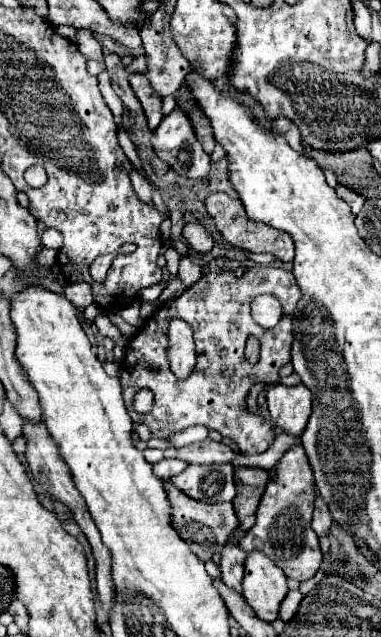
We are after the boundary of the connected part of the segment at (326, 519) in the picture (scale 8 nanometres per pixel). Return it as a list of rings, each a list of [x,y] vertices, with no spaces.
[[[316,490],[316,508],[314,508],[314,520],[312,520],[312,530],[316,534],[326,534],[330,530],[330,524],[332,524],[332,516],[328,512],[328,506],[326,502],[320,498],[318,490]]]

